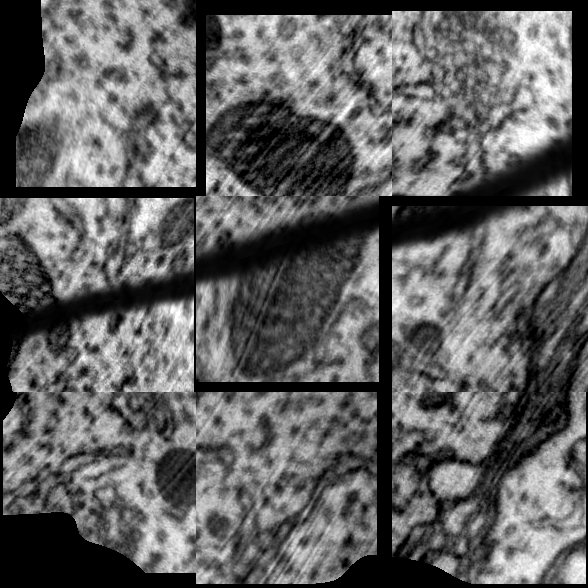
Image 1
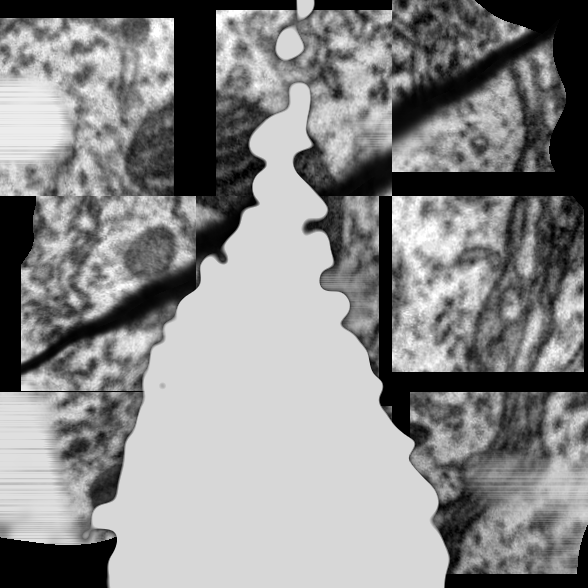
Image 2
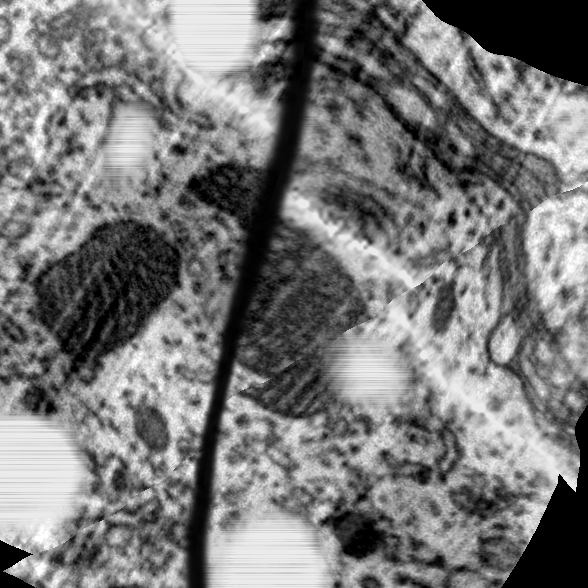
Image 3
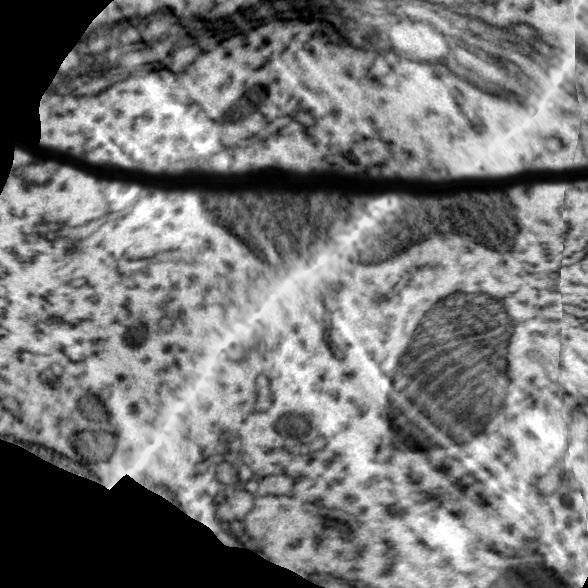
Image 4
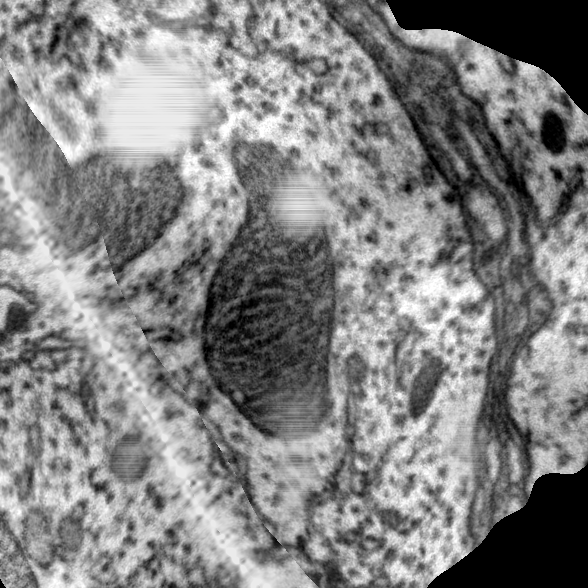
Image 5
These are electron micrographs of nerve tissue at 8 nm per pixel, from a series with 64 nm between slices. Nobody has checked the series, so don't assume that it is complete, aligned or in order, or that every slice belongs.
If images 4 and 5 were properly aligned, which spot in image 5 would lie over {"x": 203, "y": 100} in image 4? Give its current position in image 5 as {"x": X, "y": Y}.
{"x": 443, "y": 417}

